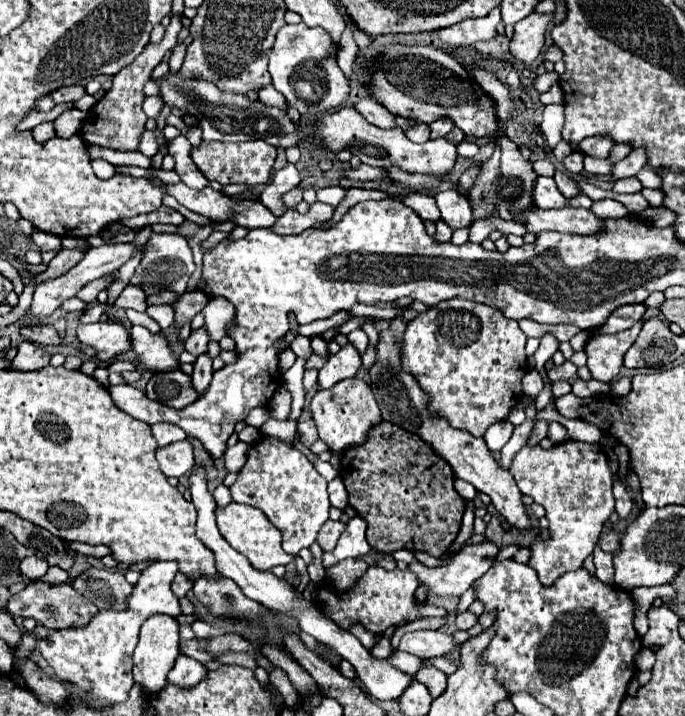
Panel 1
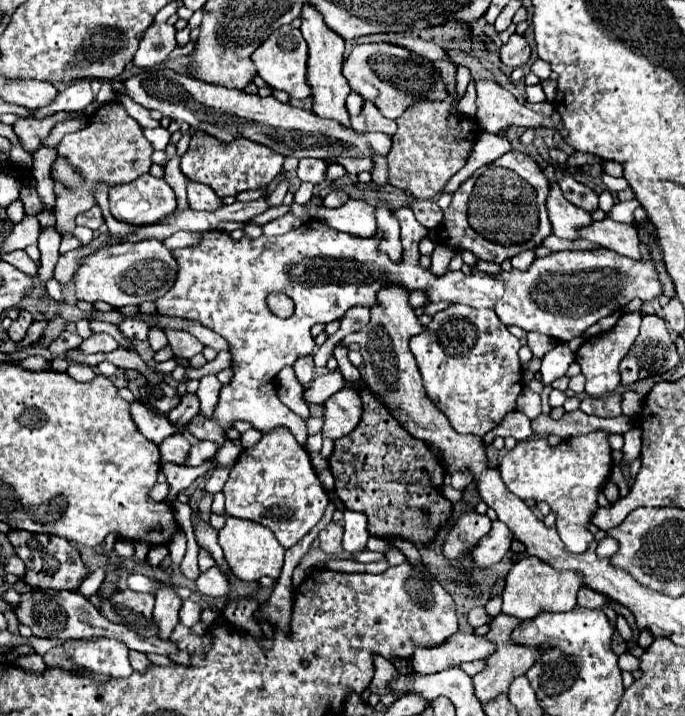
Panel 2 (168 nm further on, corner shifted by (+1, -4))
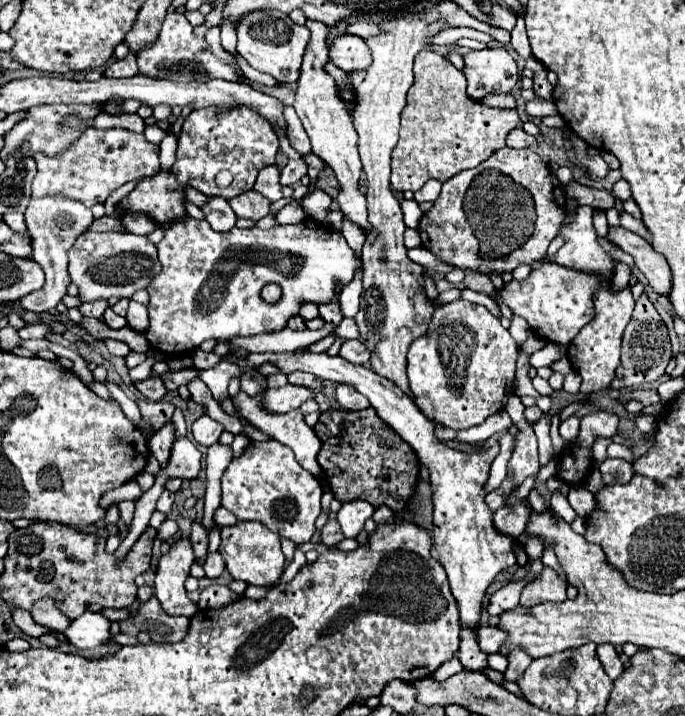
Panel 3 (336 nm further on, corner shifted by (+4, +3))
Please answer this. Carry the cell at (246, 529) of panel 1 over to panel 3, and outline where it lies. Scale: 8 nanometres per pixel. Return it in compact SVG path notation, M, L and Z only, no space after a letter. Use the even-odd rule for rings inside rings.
M238 522L234 526L224 526L220 554L226 562L226 568L232 574L232 578L244 580L244 582L256 584L256 586L276 584L284 570L284 564L286 564L286 558L280 550L280 536L272 530L268 530L260 522Z

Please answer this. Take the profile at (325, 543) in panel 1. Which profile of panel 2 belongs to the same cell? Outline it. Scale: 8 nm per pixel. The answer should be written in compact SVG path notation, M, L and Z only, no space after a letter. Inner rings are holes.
M329 523L329 525L319 533L321 549L323 549L325 553L333 553L333 555L343 553L341 537L343 537L343 527L337 525L337 523Z

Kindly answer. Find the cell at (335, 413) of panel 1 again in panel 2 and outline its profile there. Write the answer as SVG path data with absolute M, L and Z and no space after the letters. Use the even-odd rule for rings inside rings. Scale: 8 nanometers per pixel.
M341 389L325 403L323 435L327 435L331 441L349 435L361 421L361 415L363 415L363 403L359 393L353 389Z

